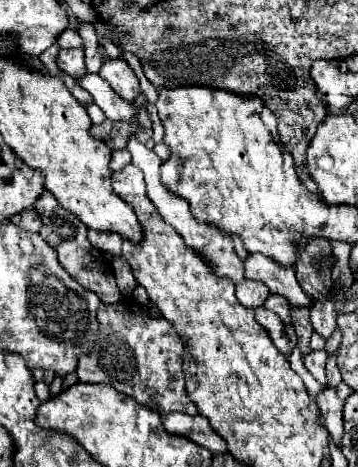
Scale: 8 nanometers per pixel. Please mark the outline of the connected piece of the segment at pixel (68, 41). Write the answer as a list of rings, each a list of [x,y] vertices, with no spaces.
[[[64,29],[64,31],[58,35],[56,43],[58,43],[60,47],[82,47],[82,37],[80,37],[74,29]]]

